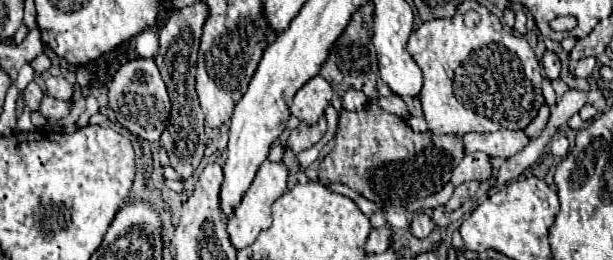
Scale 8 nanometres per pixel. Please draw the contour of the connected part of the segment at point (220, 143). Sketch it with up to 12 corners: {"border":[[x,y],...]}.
{"border":[[227,124],[220,129],[210,145],[206,145],[204,155],[214,155],[223,151],[228,144],[229,128]]}

